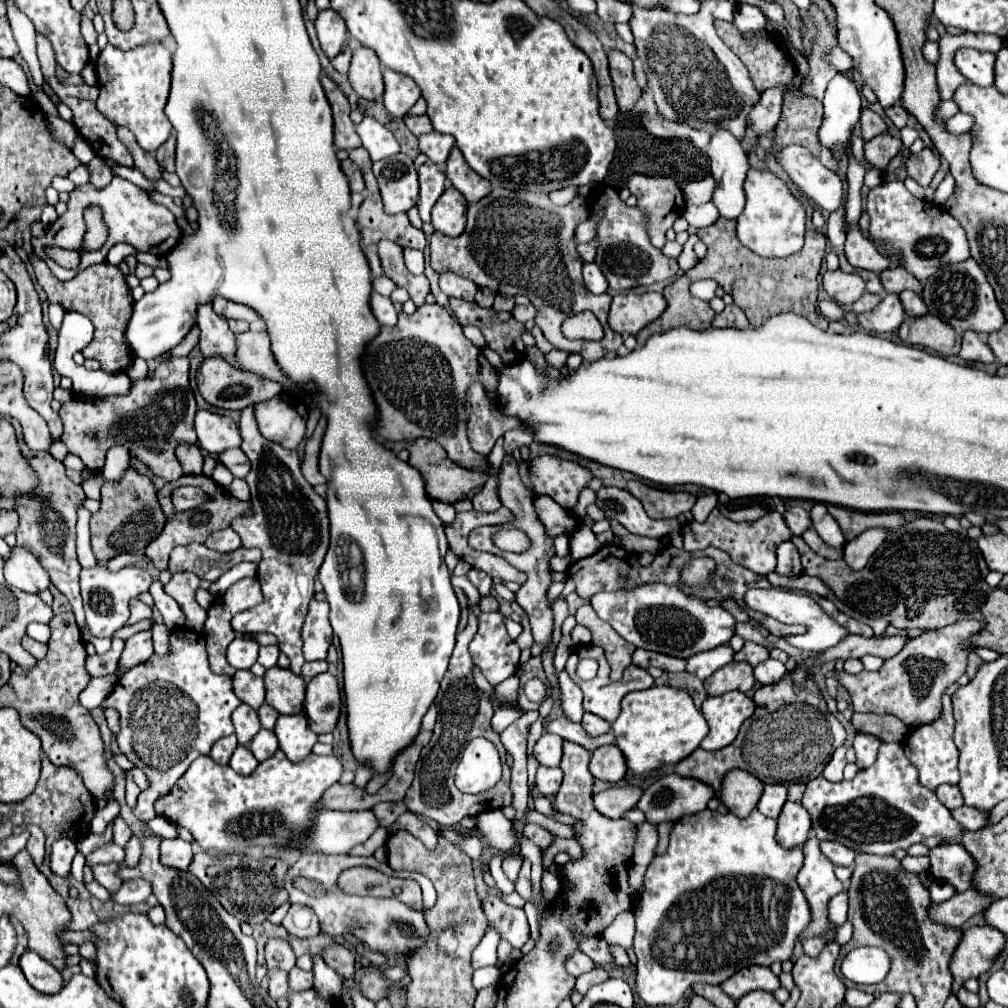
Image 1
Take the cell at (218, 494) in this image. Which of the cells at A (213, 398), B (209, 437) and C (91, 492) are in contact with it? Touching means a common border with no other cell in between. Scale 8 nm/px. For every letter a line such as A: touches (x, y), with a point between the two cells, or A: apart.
A: apart
B: apart
C: apart

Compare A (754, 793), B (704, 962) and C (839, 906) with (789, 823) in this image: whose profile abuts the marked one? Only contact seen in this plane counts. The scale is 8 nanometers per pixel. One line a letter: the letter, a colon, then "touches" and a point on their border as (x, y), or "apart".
A: apart
B: touches (779, 843)
C: apart

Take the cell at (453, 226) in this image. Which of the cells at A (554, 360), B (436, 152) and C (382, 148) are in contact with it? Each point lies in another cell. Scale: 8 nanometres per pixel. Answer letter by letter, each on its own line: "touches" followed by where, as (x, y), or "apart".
A: apart
B: apart
C: apart

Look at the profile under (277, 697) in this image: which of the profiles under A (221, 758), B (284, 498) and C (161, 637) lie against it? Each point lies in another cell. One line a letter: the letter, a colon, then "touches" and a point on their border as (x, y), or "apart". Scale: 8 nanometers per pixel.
A: apart
B: touches (293, 672)
C: apart

